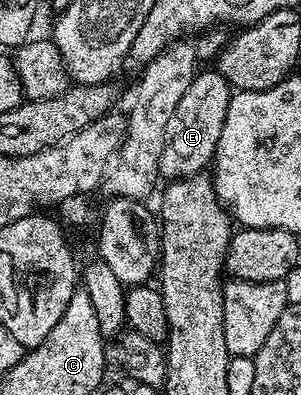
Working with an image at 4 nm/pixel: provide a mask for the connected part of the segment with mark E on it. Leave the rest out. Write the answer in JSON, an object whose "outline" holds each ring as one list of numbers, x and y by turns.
{"outline":[[217,69,203,70,206,70,203,74,202,71,195,73,192,84,188,84,188,92,180,96,180,104,176,104,168,120,166,147,162,149,158,165,158,173,163,179,193,178,201,175,205,171,202,169,211,165,216,152,220,128,224,128,224,116,228,112,232,87]]}

